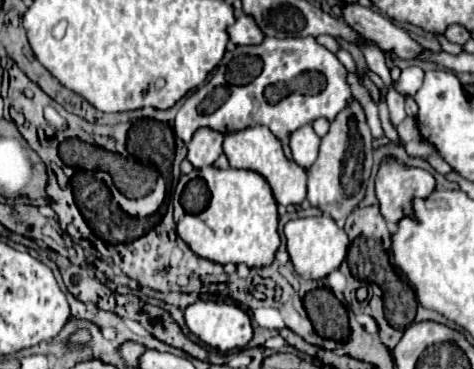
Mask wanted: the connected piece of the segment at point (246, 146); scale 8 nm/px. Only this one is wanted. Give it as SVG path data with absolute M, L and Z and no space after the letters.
M257 125L257 127L243 129L243 131L227 133L225 141L223 141L223 153L227 155L229 165L233 169L249 169L249 171L263 175L267 179L267 183L271 185L277 203L287 207L287 205L299 205L305 199L307 171L303 167L299 167L295 161L289 161L285 157L279 139L275 139L275 135L271 135L271 131L267 127Z

